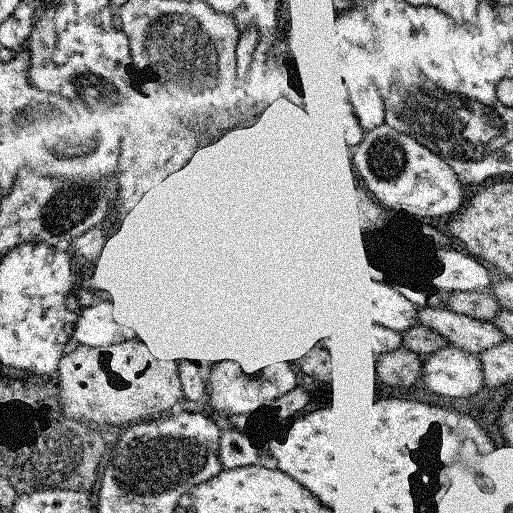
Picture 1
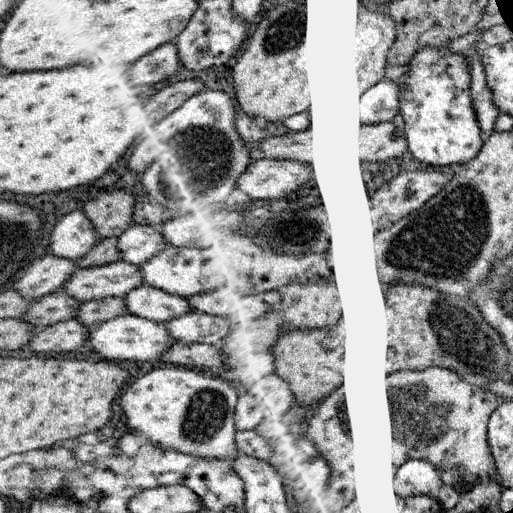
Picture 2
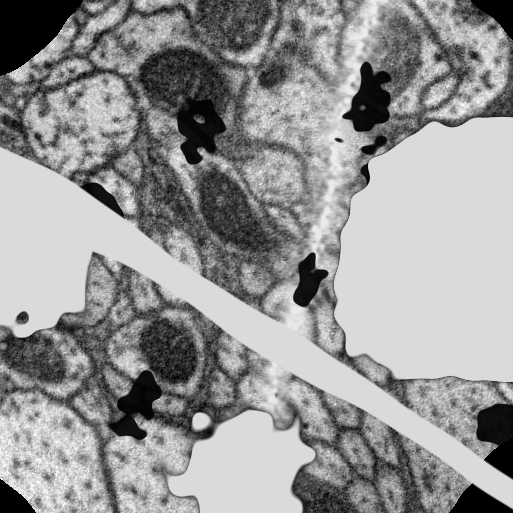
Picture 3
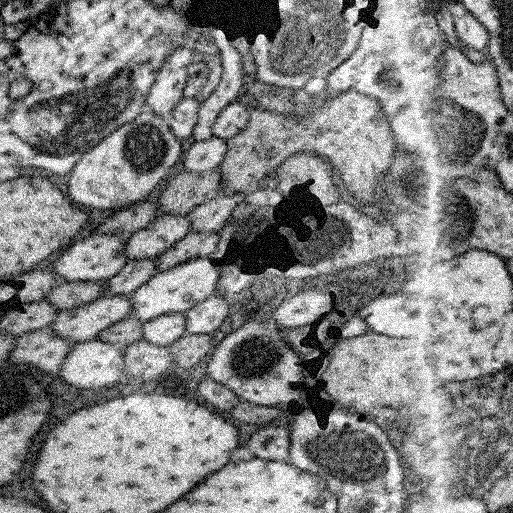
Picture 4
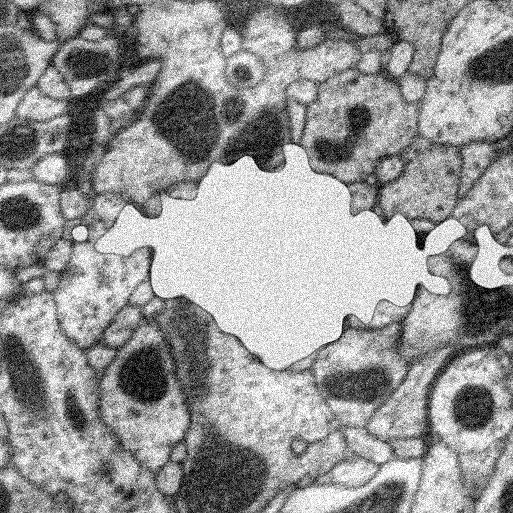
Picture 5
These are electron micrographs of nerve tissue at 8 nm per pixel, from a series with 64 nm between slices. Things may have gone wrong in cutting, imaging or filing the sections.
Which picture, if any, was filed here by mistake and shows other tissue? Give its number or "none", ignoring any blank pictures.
5

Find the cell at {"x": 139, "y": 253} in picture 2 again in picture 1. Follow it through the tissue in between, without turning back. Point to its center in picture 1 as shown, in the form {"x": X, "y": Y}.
{"x": 378, "y": 339}

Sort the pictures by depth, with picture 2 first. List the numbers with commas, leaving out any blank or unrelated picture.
2, 3, 4, 1

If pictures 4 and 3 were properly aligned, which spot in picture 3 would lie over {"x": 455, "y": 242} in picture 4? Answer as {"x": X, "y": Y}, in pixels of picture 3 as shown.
{"x": 141, "y": 90}

